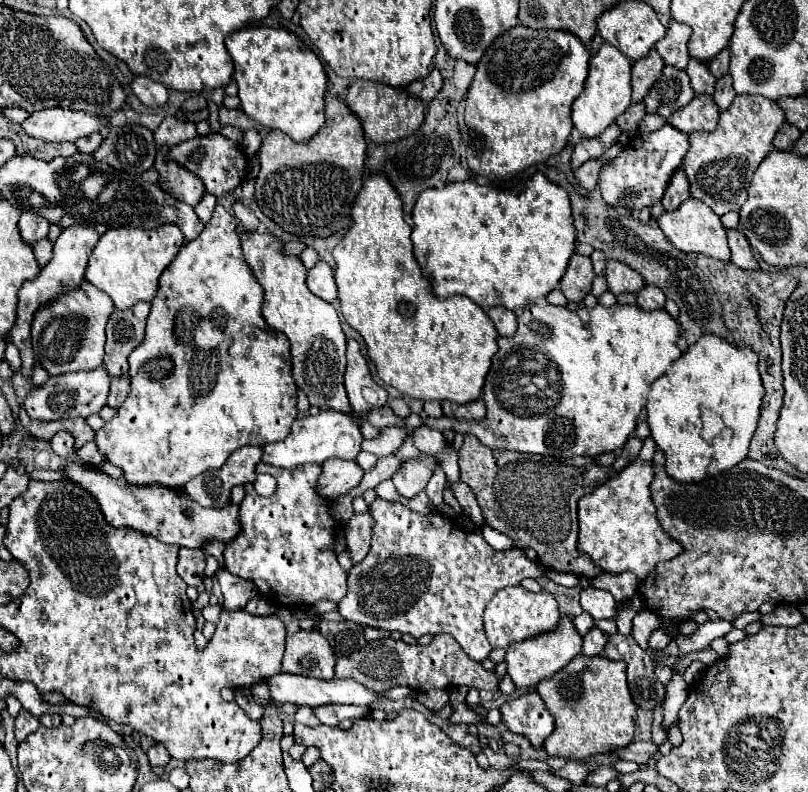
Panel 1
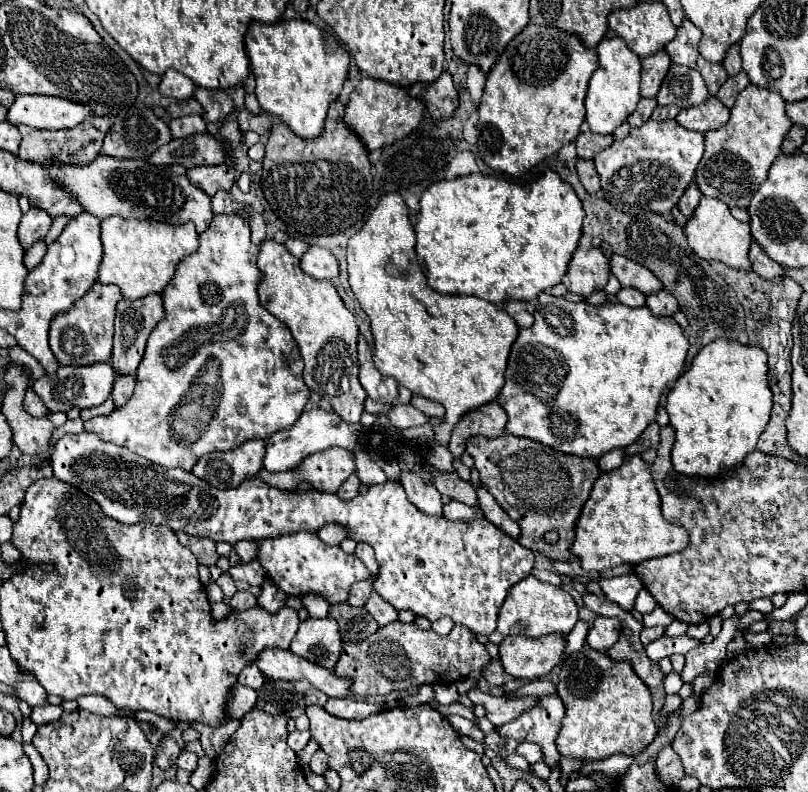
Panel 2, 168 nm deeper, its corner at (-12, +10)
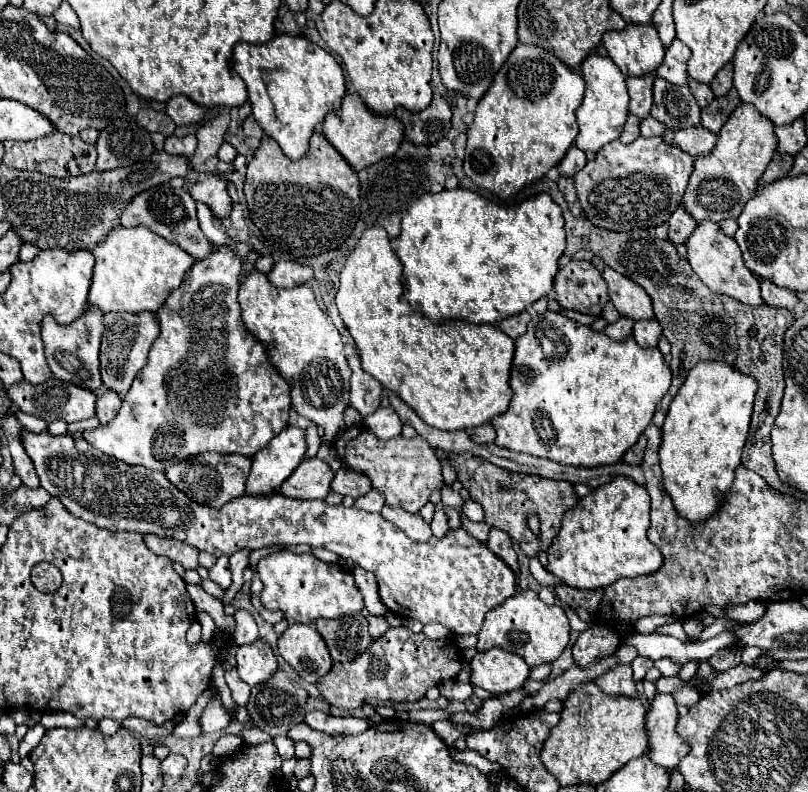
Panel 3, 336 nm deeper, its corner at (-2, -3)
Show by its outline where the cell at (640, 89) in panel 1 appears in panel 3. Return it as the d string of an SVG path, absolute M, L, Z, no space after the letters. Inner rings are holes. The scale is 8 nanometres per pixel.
M639 76L627 78L627 92L629 92L629 114L635 114L639 120L649 116L653 106L653 76Z

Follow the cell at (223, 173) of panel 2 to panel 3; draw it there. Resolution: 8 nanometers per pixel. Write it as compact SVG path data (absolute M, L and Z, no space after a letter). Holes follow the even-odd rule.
M199 174L199 180L195 186L189 188L189 194L193 194L193 200L207 204L213 214L221 220L229 218L231 214L231 196L227 192L227 180L217 174Z

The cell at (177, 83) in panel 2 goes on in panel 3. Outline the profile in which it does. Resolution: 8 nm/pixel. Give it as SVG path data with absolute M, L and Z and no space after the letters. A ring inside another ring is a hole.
M177 96L167 102L167 114L173 118L177 126L187 126L187 124L199 124L205 118L205 110L197 106L195 102L189 102L185 96Z

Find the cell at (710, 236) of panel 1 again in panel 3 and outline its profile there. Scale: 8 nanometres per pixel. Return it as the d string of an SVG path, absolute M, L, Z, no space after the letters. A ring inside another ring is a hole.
M701 222L697 226L697 230L691 234L689 242L685 244L687 250L689 250L689 264L691 268L695 270L695 274L703 280L703 284L713 290L715 294L723 294L723 296L729 296L737 302L743 302L747 306L761 306L763 304L763 298L761 298L761 290L759 290L759 278L753 276L745 264L743 264L743 258L741 258L741 250L735 242L735 238L729 238L725 236L721 230L719 230L719 224L715 222Z

